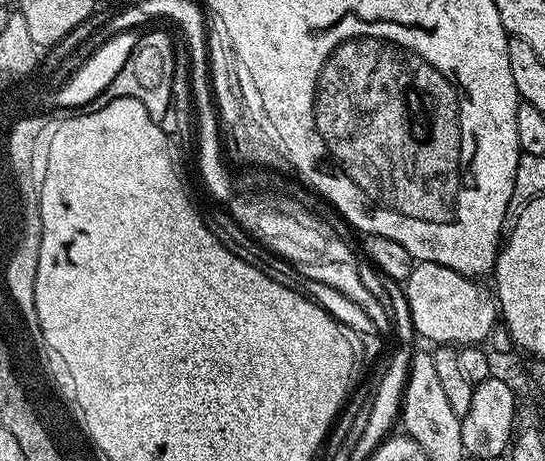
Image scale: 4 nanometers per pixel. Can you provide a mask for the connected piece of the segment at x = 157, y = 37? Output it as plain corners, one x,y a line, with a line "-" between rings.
150,31
139,34
136,41
136,49
132,49
128,61
124,61
120,73
112,77
112,85
104,89
94,98
93,106
95,108
108,105
108,101
116,101
120,97
132,97
148,109
148,117
156,121
159,125
167,122
168,116
172,111
170,98
172,97
172,77
174,76
174,44
173,38
169,39
162,31

